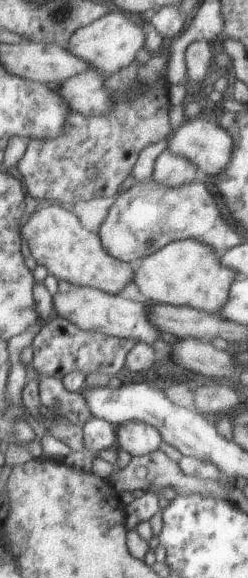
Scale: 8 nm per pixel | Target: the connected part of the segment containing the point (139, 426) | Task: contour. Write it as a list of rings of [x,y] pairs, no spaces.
[[[141,421],[120,424],[116,436],[117,446],[128,451],[131,456],[149,455],[162,442],[157,428]]]

